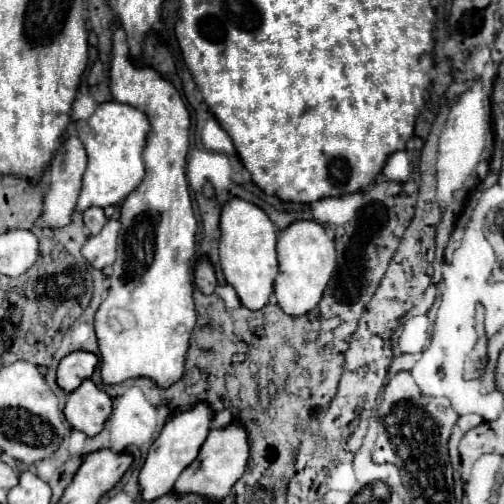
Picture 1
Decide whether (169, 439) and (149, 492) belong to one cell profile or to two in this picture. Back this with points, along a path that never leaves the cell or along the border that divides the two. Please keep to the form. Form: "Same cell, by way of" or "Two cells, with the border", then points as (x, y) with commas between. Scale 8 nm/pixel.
Same cell, by way of (157, 466)

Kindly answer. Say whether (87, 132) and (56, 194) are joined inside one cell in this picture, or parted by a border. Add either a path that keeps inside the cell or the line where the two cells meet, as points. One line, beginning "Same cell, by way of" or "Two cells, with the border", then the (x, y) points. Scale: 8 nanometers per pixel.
Two cells, with the border (72, 133), (81, 140), (87, 154), (87, 168), (82, 178), (82, 189), (76, 204), (76, 210)

